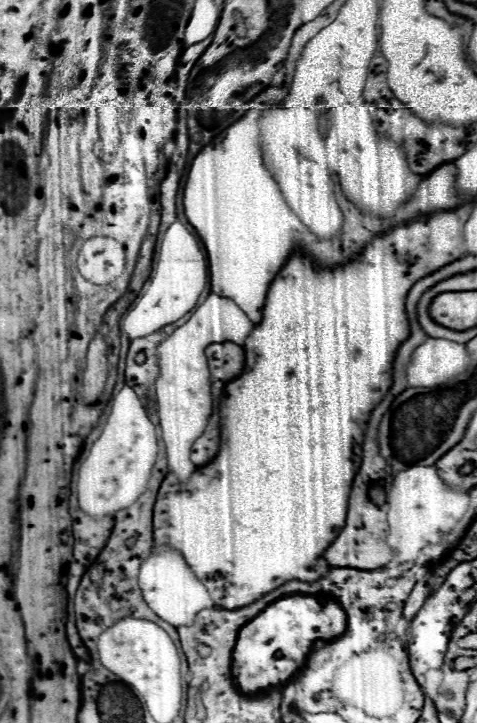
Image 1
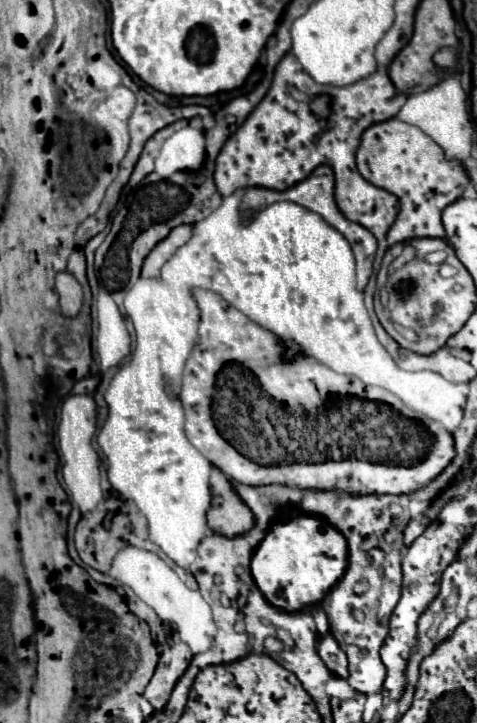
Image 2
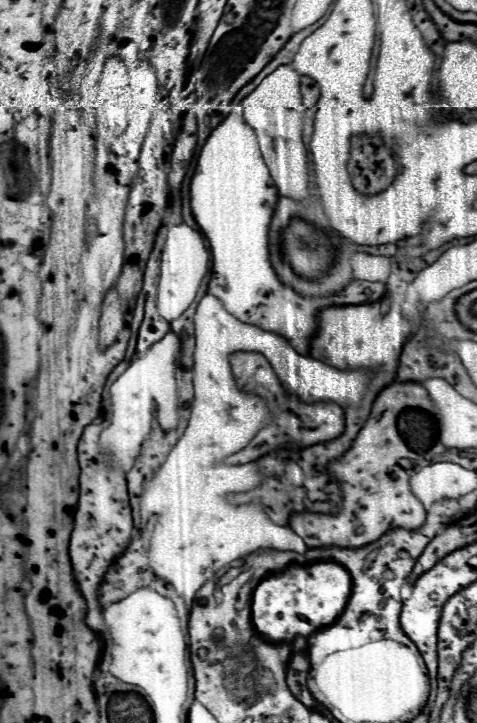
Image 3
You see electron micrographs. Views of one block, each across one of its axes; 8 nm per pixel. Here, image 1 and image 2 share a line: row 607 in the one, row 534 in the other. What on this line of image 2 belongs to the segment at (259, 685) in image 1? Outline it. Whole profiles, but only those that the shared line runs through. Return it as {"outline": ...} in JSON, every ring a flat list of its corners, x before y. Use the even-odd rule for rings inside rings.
{"outline":[[290,510,290,520,274,522,252,556,252,576,264,598,284,610,300,612,316,606,344,576,348,566,348,546,338,530,332,530,320,518,308,518,298,510]]}

